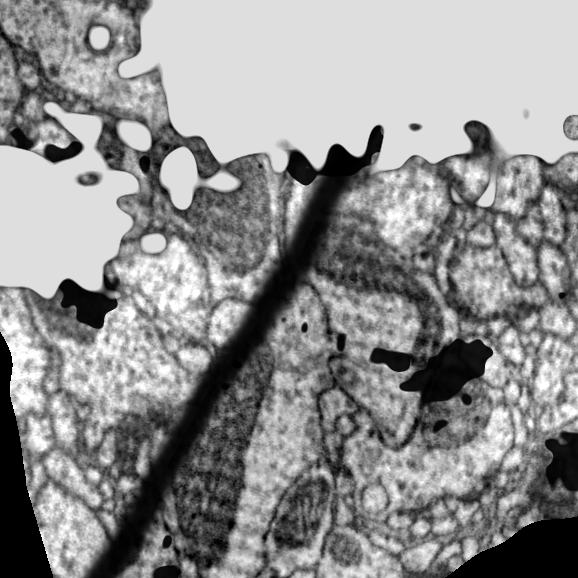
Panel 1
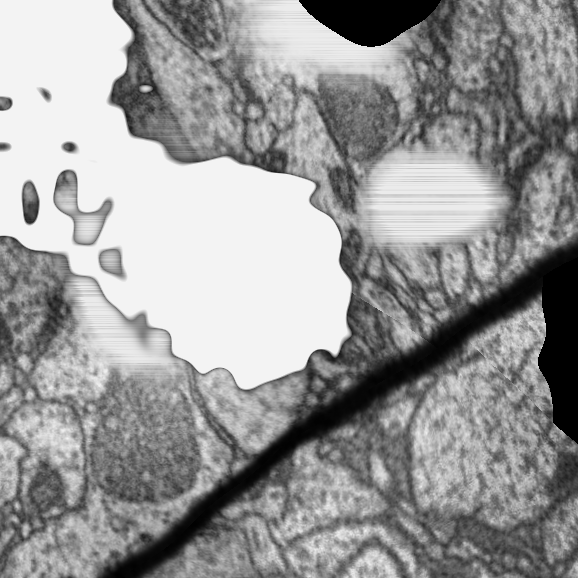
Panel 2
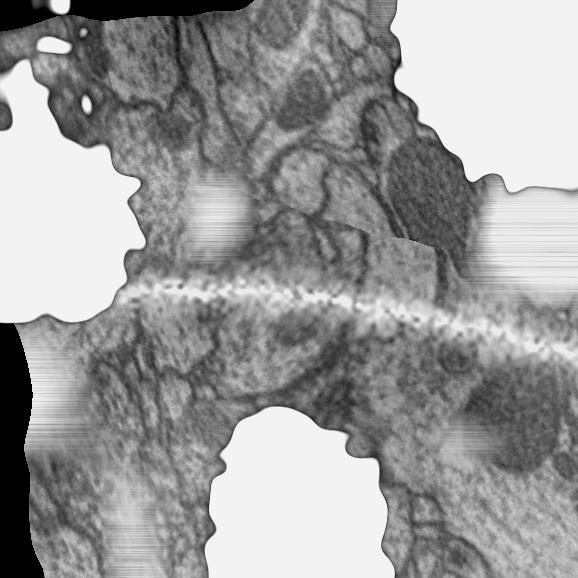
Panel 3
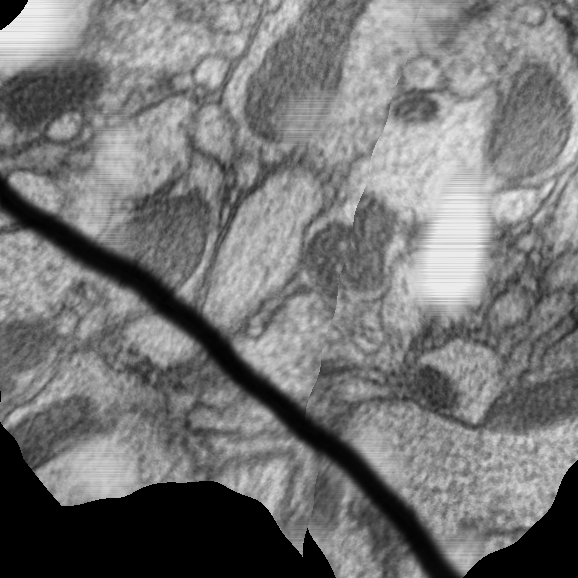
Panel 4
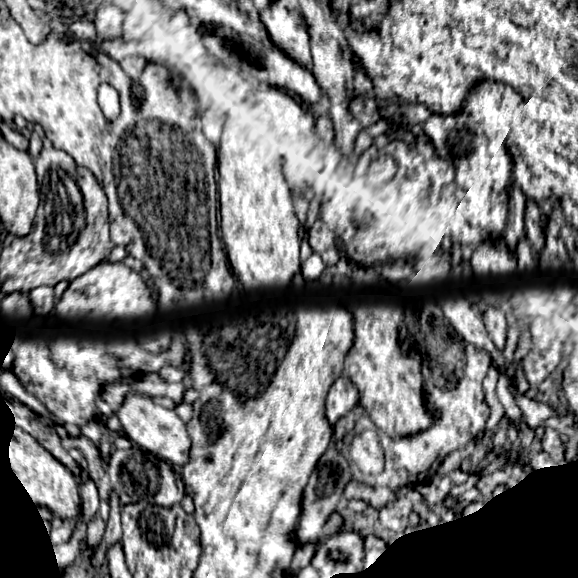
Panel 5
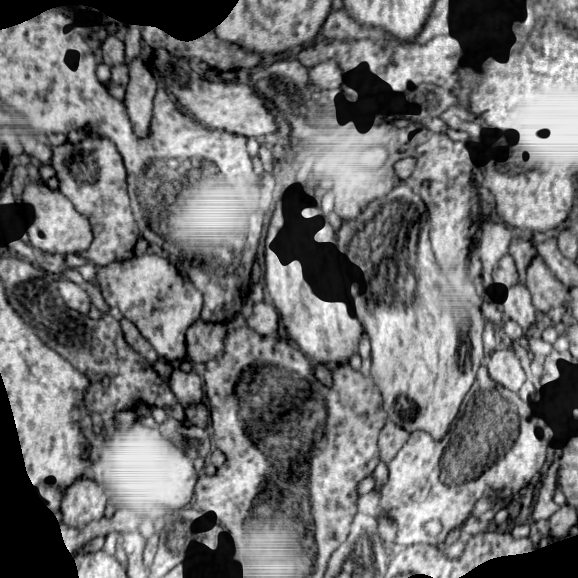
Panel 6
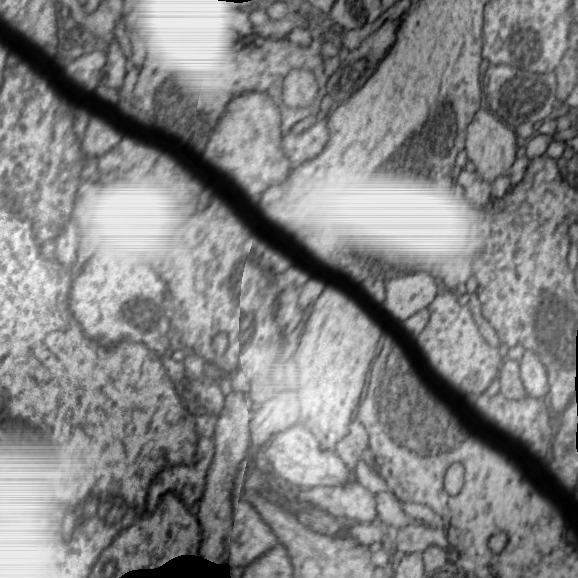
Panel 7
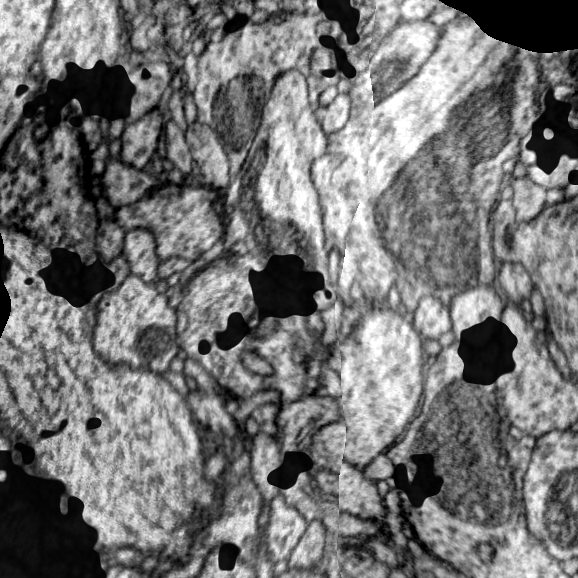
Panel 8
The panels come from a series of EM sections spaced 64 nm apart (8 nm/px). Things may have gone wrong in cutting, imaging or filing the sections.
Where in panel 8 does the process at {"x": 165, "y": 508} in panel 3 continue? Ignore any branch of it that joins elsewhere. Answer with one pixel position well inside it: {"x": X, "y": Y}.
{"x": 137, "y": 141}

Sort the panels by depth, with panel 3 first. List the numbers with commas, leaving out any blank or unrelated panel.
3, 5, 7, 8, 1, 2, 4, 6

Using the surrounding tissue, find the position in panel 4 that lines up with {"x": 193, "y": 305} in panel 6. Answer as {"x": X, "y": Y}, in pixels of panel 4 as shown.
{"x": 184, "y": 161}

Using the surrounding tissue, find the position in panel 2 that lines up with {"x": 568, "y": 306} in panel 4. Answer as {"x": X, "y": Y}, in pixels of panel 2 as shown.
{"x": 496, "y": 229}

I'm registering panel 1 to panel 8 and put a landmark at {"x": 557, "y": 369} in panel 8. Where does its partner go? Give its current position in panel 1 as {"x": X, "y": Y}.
{"x": 146, "y": 297}

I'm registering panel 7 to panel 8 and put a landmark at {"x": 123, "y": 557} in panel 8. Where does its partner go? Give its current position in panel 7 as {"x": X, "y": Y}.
{"x": 90, "y": 497}

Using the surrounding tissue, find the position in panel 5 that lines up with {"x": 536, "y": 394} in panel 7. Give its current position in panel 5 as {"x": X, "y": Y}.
{"x": 13, "y": 293}

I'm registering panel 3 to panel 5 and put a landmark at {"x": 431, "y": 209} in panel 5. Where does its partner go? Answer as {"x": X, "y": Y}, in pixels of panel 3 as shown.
{"x": 245, "y": 349}

